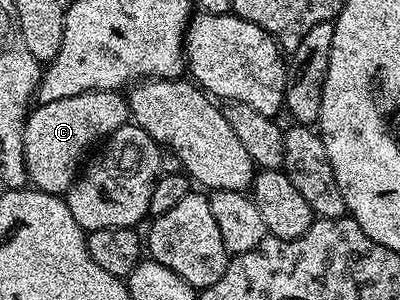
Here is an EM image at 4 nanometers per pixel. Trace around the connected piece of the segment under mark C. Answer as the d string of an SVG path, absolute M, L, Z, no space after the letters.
M90 89L81 95L53 99L53 103L36 104L27 114L27 126L23 132L26 180L42 193L66 194L79 176L88 154L128 121L126 96L114 89Z

